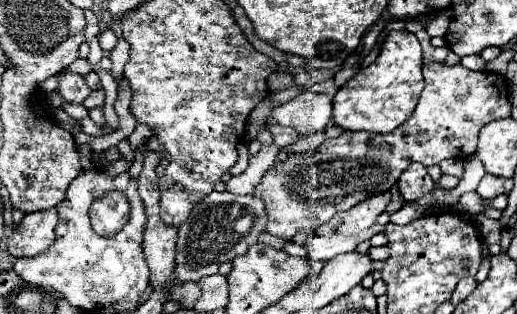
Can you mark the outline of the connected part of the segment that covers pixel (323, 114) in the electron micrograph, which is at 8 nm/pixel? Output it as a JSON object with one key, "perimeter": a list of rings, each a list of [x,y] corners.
{"perimeter":[[[303,91],[299,97],[273,109],[273,119],[293,127],[299,135],[323,131],[331,121],[331,99],[325,93]]]}

